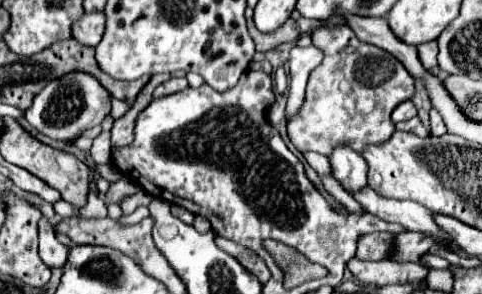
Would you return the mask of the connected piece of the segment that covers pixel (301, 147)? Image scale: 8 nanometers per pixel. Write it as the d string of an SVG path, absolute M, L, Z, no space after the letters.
M332 26L332 28L316 28L312 32L312 44L324 50L324 60L318 68L310 72L308 88L306 88L306 102L302 110L288 122L288 136L290 142L298 152L320 152L324 156L330 156L330 152L336 146L348 146L356 152L362 152L368 144L382 144L390 140L394 134L394 122L390 120L392 110L404 102L410 100L416 92L414 84L416 78L410 76L406 68L388 52L360 42L350 26Z

